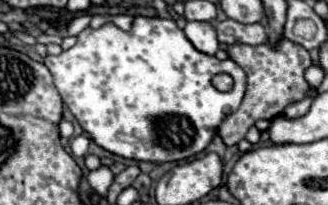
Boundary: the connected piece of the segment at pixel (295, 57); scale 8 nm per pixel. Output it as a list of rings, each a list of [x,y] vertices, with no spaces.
[[[281,39],[279,45],[273,49],[271,45],[229,45],[227,47],[229,57],[245,71],[247,75],[247,93],[243,97],[243,103],[235,113],[225,117],[225,121],[219,125],[219,135],[225,145],[235,145],[241,139],[245,139],[245,133],[249,127],[259,121],[259,119],[275,119],[281,115],[281,111],[293,103],[299,101],[307,95],[309,83],[305,81],[303,73],[307,67],[311,67],[311,57],[309,51],[299,47],[297,43],[291,43],[289,39]]]

